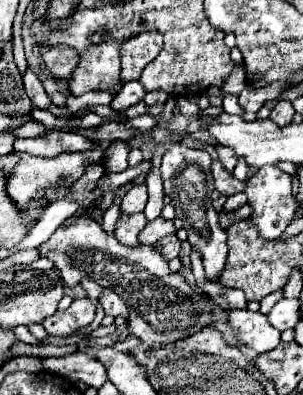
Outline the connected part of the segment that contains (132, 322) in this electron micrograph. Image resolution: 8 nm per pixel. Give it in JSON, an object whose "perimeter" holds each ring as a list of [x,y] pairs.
{"perimeter":[[[69,216],[53,236],[39,246],[39,254],[49,258],[55,268],[63,272],[63,282],[69,288],[75,288],[83,278],[95,280],[103,288],[113,288],[123,300],[129,302],[129,332],[135,334],[141,342],[165,342],[165,336],[191,336],[193,332],[205,328],[211,322],[211,302],[199,292],[193,292],[191,286],[179,276],[169,272],[167,260],[155,252],[151,246],[123,246],[111,234],[107,234],[93,218],[87,216]]]}

